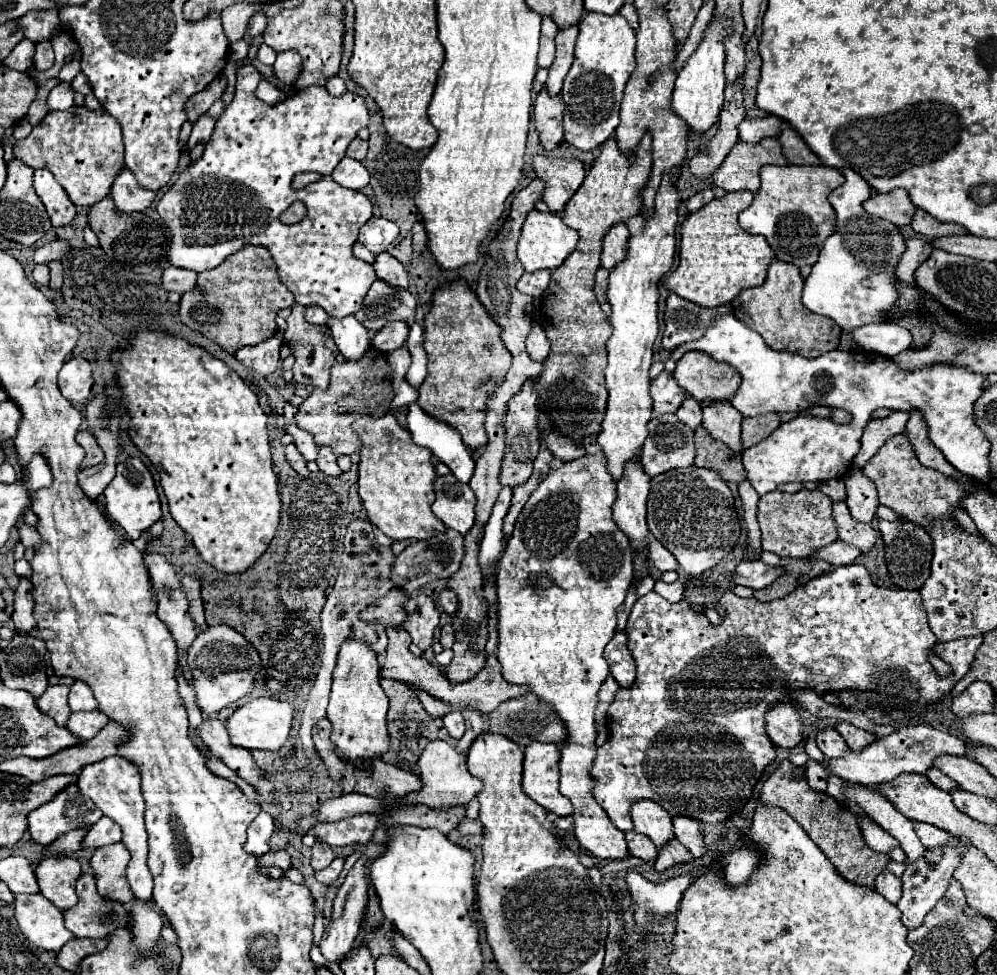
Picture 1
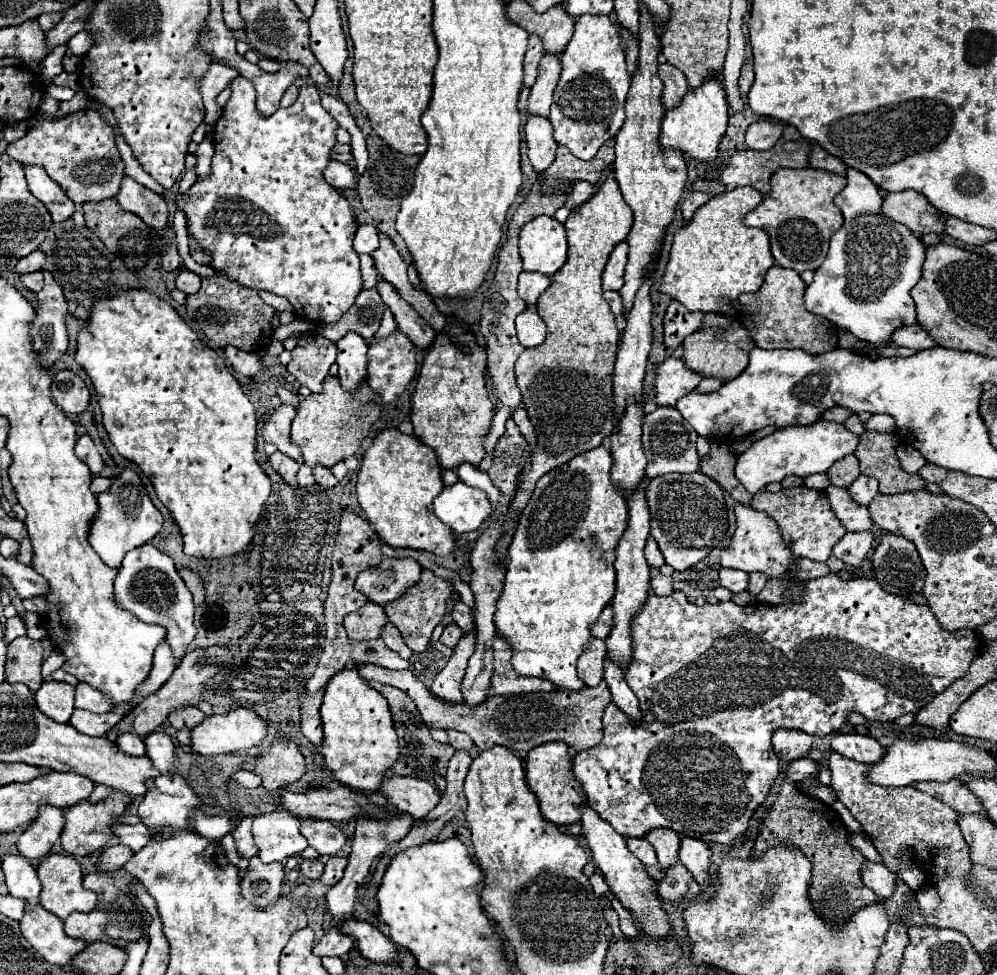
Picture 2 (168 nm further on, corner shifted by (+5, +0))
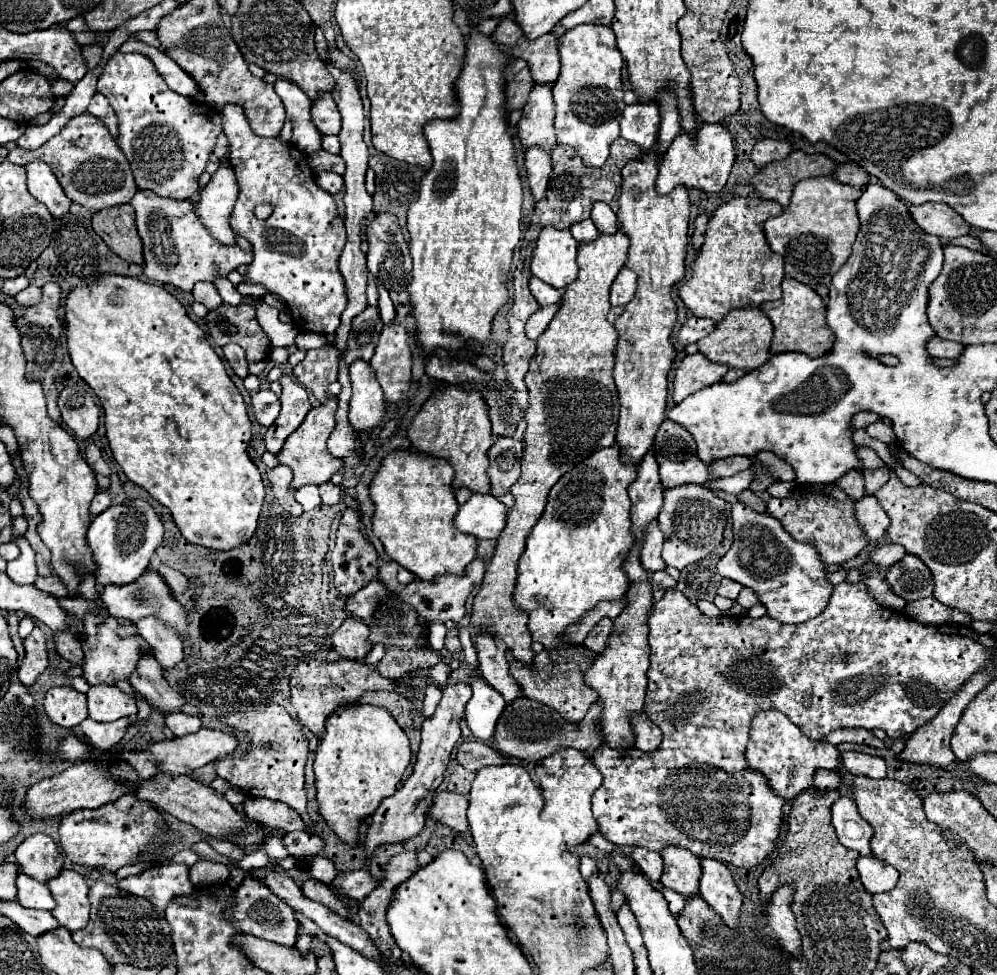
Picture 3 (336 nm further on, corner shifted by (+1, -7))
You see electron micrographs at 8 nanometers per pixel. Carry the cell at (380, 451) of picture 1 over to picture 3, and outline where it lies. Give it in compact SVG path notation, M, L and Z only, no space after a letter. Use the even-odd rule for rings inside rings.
M393 450L381 460L369 484L369 498L375 506L373 534L383 542L391 560L421 580L433 580L443 574L459 576L475 558L477 538L461 534L453 526L459 504L453 496L451 480L453 468L445 460L415 450Z

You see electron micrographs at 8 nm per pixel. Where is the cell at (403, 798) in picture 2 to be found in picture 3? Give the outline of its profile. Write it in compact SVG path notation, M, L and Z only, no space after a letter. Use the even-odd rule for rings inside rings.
M435 792L427 816L457 832L467 830L467 796L453 792Z

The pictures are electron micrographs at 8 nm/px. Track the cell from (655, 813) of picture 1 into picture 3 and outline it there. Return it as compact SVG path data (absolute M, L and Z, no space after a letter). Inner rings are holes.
M677 846L663 848L661 856L665 862L665 872L661 876L661 882L667 888L683 894L685 898L695 894L699 890L699 876L701 876L699 858L693 856L689 850Z

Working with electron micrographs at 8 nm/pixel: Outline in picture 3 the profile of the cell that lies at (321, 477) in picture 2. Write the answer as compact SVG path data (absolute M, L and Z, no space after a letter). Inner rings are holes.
M323 482L323 484L319 484L319 492L321 492L323 504L329 504L329 506L337 504L339 498L341 498L341 488L335 486L333 482Z

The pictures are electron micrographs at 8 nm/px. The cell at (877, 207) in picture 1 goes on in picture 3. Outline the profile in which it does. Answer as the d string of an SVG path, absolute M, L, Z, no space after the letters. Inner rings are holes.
M927 202L923 206L911 204L909 214L923 232L939 236L943 240L965 236L971 230L971 226L947 204L933 204L933 202Z

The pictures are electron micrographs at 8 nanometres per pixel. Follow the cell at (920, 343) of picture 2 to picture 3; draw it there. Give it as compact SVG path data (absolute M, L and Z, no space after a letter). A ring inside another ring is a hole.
M933 336L927 342L927 352L929 356L935 356L935 358L957 358L963 352L963 348L965 348L963 344L947 342L947 340L941 340L939 336Z

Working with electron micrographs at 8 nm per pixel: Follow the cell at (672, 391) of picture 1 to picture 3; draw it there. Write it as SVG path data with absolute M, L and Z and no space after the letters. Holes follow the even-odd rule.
M699 352L693 356L685 356L673 378L675 404L683 402L689 394L693 394L701 388L707 388L707 386L719 382L727 370L729 368L725 368L723 364L713 364L713 362L705 360L705 356Z

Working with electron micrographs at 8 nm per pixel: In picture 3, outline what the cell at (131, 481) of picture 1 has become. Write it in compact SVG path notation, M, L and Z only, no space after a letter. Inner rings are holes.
M135 498L131 506L127 504L109 506L105 512L95 516L89 526L87 540L97 562L97 572L95 572L97 592L101 592L105 584L123 586L137 580L145 572L147 562L157 550L157 544L161 544L163 534L165 534L165 528L159 516L155 514L153 506L143 498Z

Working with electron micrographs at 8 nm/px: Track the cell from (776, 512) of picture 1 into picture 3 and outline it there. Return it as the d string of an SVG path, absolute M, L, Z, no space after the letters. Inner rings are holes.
M799 484L791 492L791 496L783 500L771 498L767 512L773 514L795 540L813 544L825 566L847 562L869 544L855 522L855 502L835 484Z

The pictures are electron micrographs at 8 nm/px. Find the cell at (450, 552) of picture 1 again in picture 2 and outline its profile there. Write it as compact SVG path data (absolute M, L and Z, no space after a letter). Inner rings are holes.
M383 557L377 567L361 571L355 579L355 589L369 601L385 605L401 597L411 585L419 581L421 565L415 559L391 559Z

